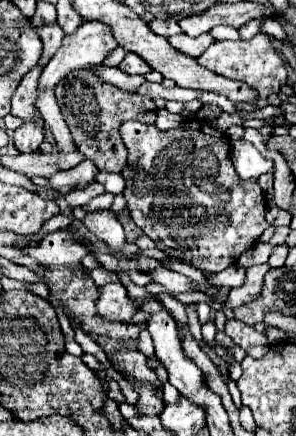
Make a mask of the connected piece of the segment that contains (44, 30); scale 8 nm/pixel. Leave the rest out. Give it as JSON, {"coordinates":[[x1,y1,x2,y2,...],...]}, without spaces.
{"coordinates":[[52,24,52,26,42,26,42,28,38,28,38,36,40,36,42,42,44,42,44,54,42,54,42,58,40,58,40,64,44,66,44,64,50,60,50,56,54,56,54,52,58,50,58,44,62,42,64,32,62,32,62,28,60,28,58,24]]}

